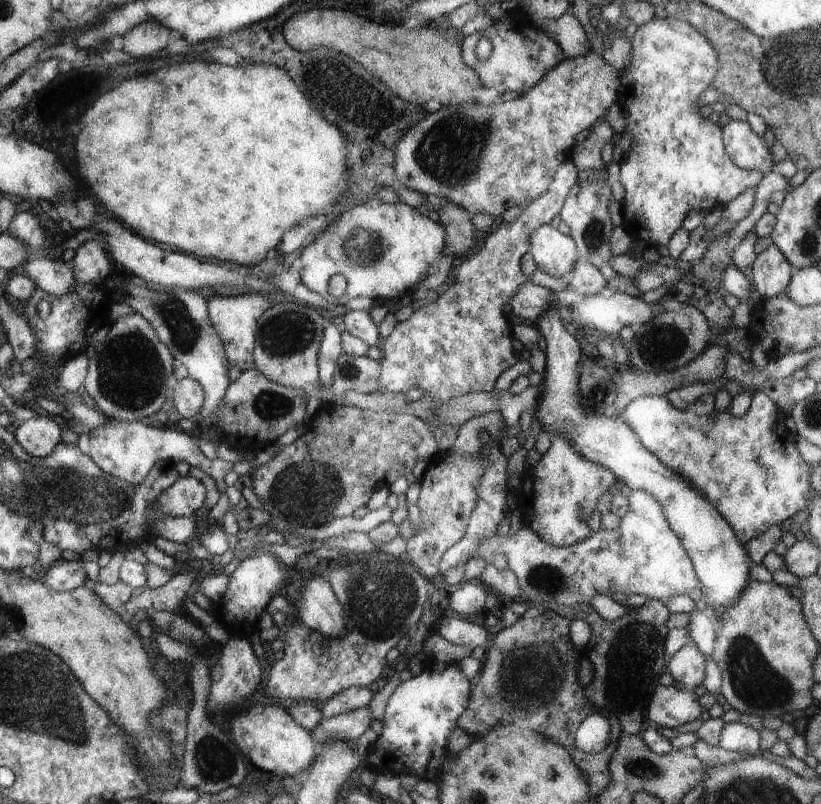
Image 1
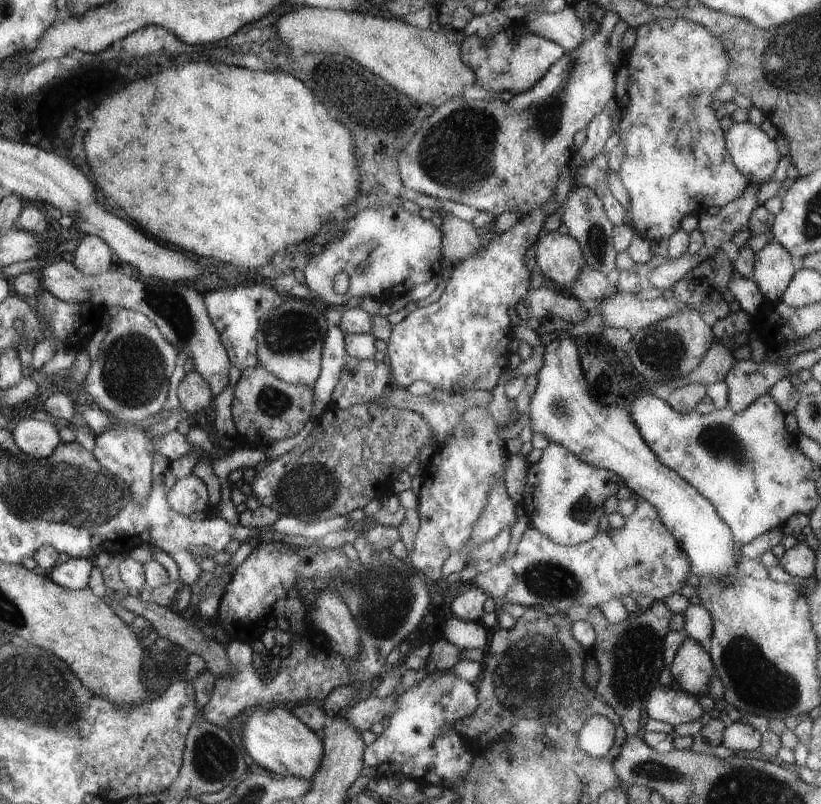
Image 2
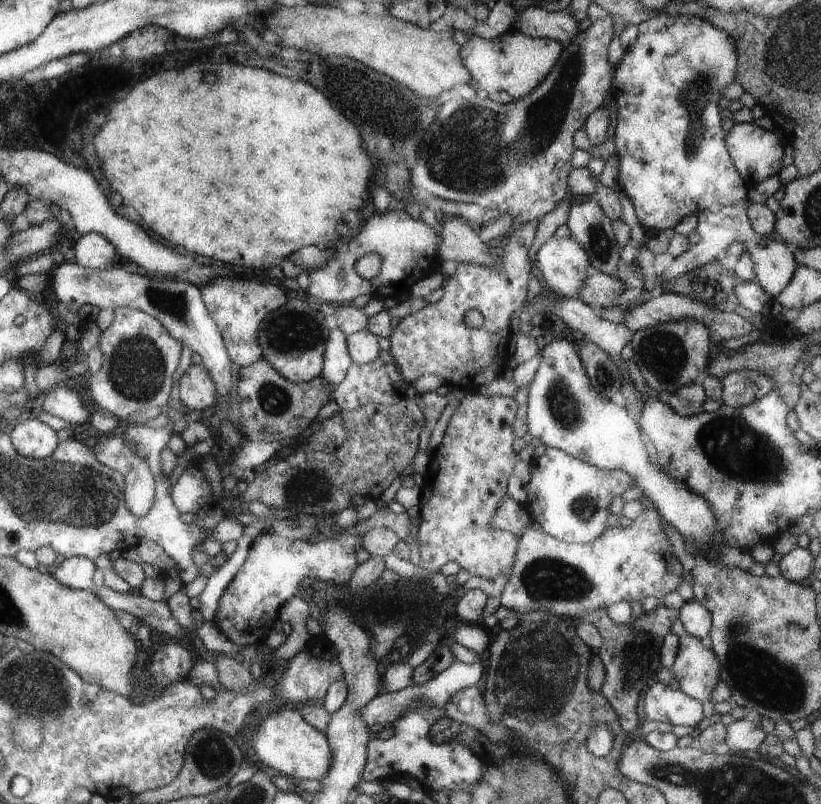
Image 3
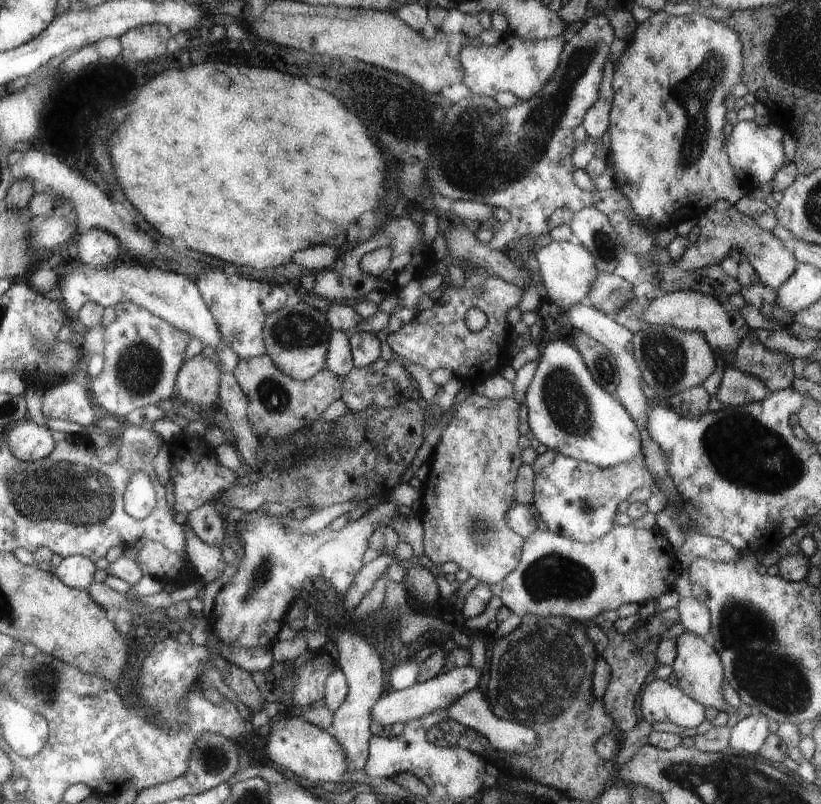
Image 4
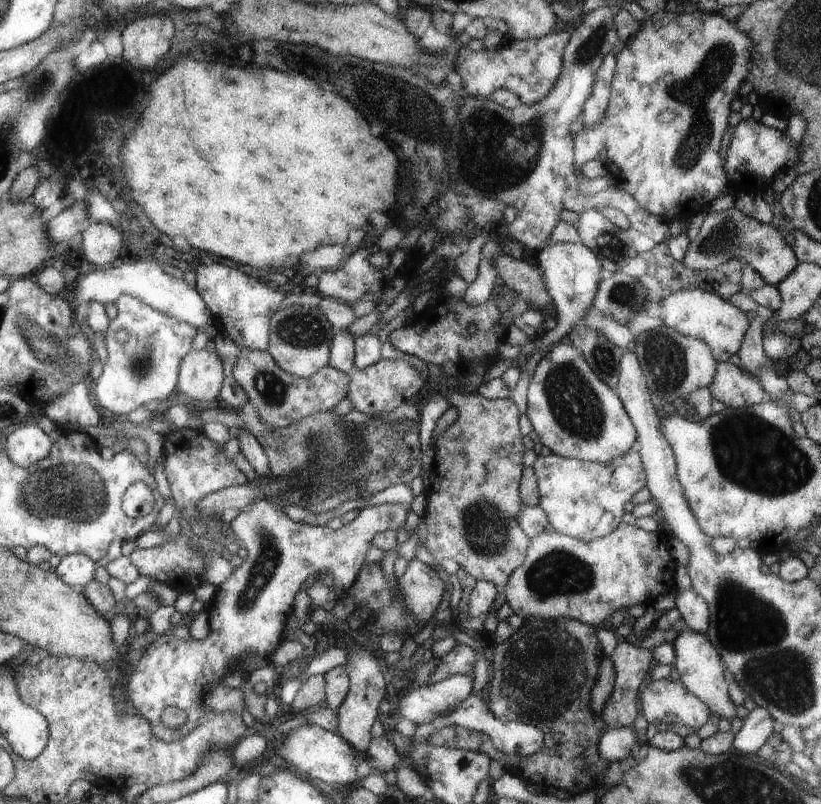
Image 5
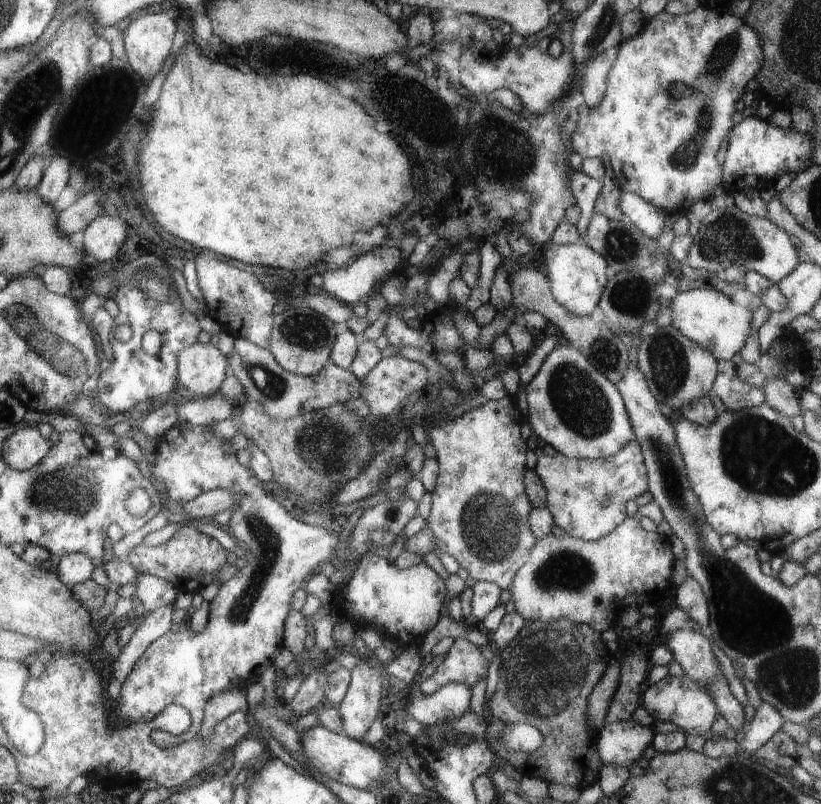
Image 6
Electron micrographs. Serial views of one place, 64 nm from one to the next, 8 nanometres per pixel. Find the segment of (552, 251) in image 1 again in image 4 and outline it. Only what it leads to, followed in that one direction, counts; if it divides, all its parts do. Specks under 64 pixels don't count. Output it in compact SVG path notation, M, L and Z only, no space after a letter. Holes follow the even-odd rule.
M551 241L536 250L535 258L539 264L541 286L546 291L545 295L562 311L567 310L569 306L577 304L581 298L587 296L591 282L598 272L595 270L595 262L593 262L591 254L583 246L570 241Z

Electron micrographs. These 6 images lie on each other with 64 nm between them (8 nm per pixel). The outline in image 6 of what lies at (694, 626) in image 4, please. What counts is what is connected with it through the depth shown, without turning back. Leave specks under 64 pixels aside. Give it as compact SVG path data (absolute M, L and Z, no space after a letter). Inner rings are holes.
M689 575L677 586L675 598L678 609L683 609L685 614L700 628L700 631L708 624L707 603L700 584Z

